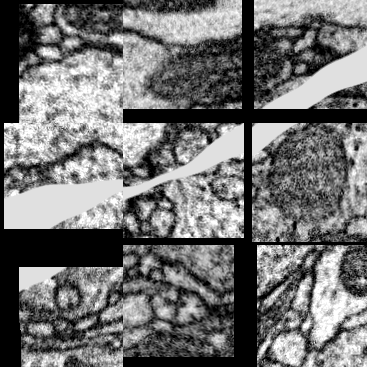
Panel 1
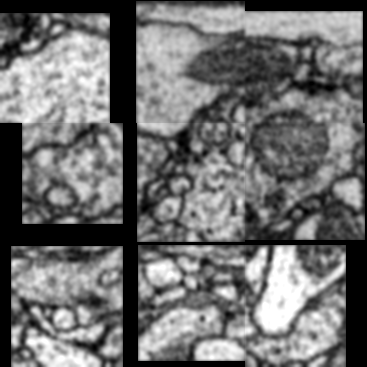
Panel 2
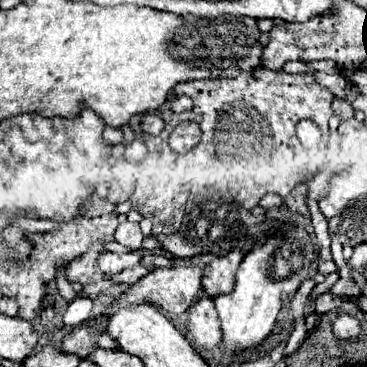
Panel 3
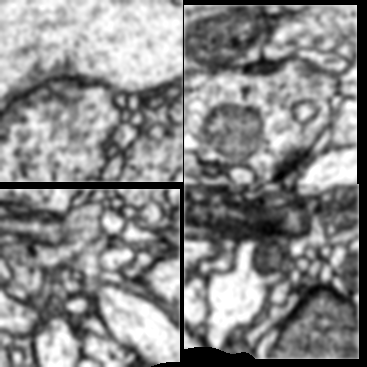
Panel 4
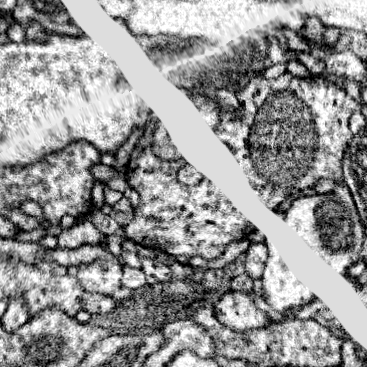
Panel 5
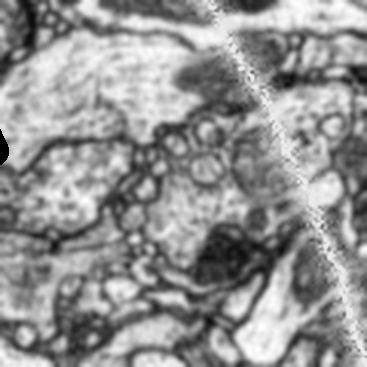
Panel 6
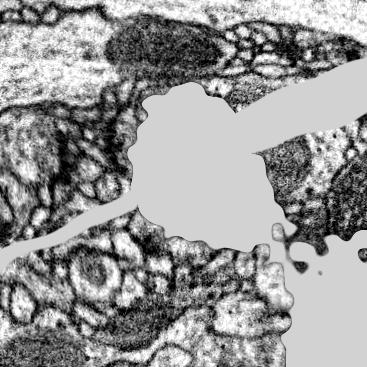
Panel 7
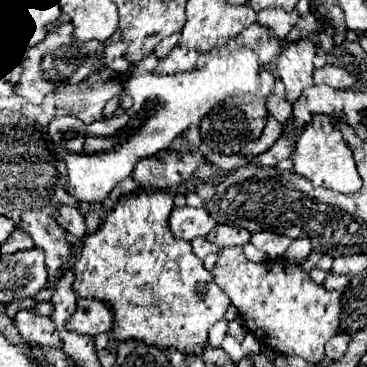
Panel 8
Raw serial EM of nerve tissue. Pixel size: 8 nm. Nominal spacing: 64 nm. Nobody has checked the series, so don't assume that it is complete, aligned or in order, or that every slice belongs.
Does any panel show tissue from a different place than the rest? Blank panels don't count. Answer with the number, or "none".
8

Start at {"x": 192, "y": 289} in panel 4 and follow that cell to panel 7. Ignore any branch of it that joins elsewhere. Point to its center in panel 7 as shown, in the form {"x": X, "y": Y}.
{"x": 238, "y": 314}

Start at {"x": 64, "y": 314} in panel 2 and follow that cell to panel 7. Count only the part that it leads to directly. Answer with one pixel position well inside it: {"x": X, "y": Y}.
{"x": 23, "y": 306}

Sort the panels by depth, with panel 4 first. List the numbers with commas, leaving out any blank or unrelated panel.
4, 3, 6, 2, 1, 5, 7

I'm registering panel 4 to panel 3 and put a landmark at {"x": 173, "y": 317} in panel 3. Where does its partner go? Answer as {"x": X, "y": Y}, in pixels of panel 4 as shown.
{"x": 172, "y": 311}

